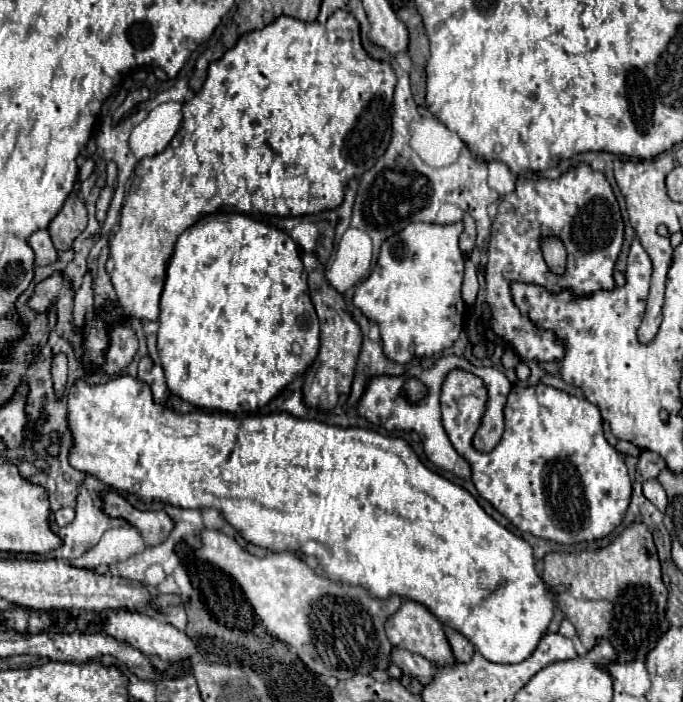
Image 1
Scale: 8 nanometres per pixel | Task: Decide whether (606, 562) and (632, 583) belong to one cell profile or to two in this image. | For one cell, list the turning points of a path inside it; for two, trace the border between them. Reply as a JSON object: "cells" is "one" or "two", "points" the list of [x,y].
{"cells":"one","points":[[619,572]]}

